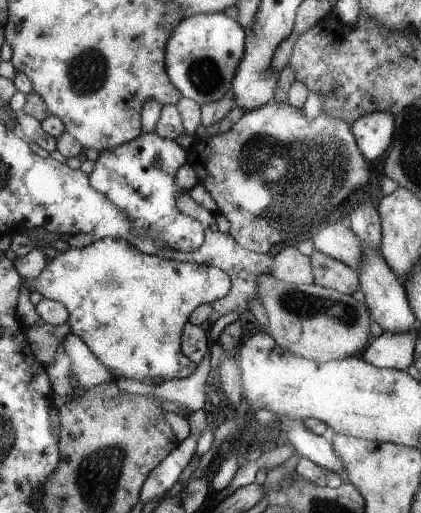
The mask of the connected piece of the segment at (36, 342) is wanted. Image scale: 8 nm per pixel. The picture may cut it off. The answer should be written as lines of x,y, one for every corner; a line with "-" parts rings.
39,321
26,326
29,346
36,355
37,362
42,365
51,365
55,361
58,348
69,334
71,331
66,323
54,327

